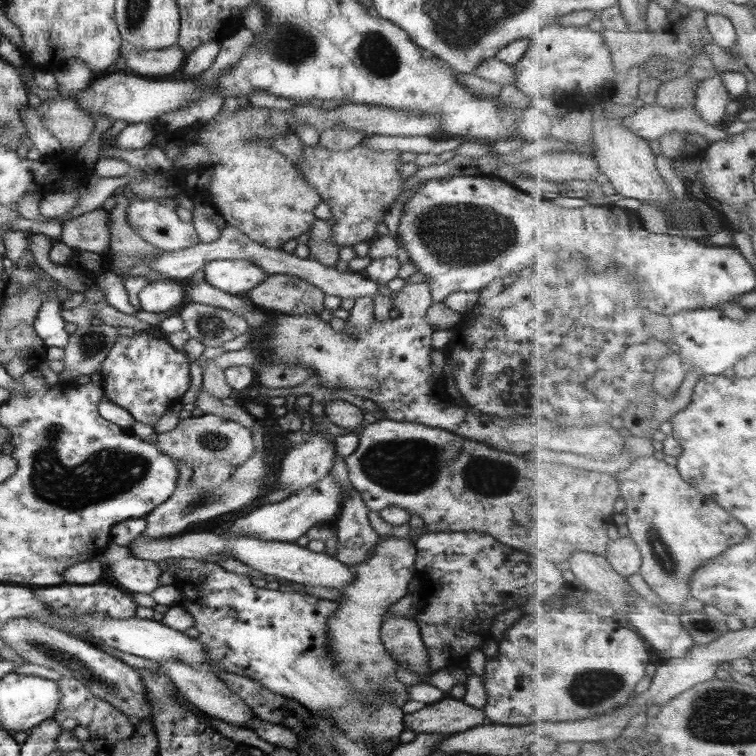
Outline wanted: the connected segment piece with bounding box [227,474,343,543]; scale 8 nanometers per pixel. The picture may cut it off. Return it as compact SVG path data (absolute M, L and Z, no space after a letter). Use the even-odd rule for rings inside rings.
M328 474L314 485L292 493L289 497L277 503L268 503L256 507L246 516L238 517L227 532L233 532L236 537L250 536L260 541L281 541L295 543L305 532L320 523L334 524L343 501L342 487L334 477Z

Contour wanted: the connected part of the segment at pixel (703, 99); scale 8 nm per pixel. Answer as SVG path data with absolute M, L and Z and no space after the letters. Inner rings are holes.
M722 74L706 79L698 89L695 107L710 124L719 125L728 116L728 104L734 100Z

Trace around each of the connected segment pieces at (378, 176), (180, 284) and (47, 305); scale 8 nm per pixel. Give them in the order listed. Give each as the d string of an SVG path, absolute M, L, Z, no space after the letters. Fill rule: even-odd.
M322 143L315 146L303 144L301 158L294 163L295 167L305 176L306 182L319 194L321 202L327 204L332 211L336 223L332 225L331 239L340 248L352 247L359 242L370 242L378 236L376 226L384 221L390 212L392 204L401 194L405 178L400 174L400 151L375 151L366 143L360 143L345 151L335 151L326 148Z
M166 279L148 283L138 293L141 310L172 312L186 304L184 281Z
M48 299L39 308L33 327L47 347L63 349L70 334L64 329L66 321L61 315L62 306L56 299Z

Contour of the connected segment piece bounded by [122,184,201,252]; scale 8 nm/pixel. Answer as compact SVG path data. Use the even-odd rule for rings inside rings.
M129 184L122 188L130 202L127 221L147 243L162 251L174 252L201 242L193 224L183 222L172 208L158 201L137 198Z

